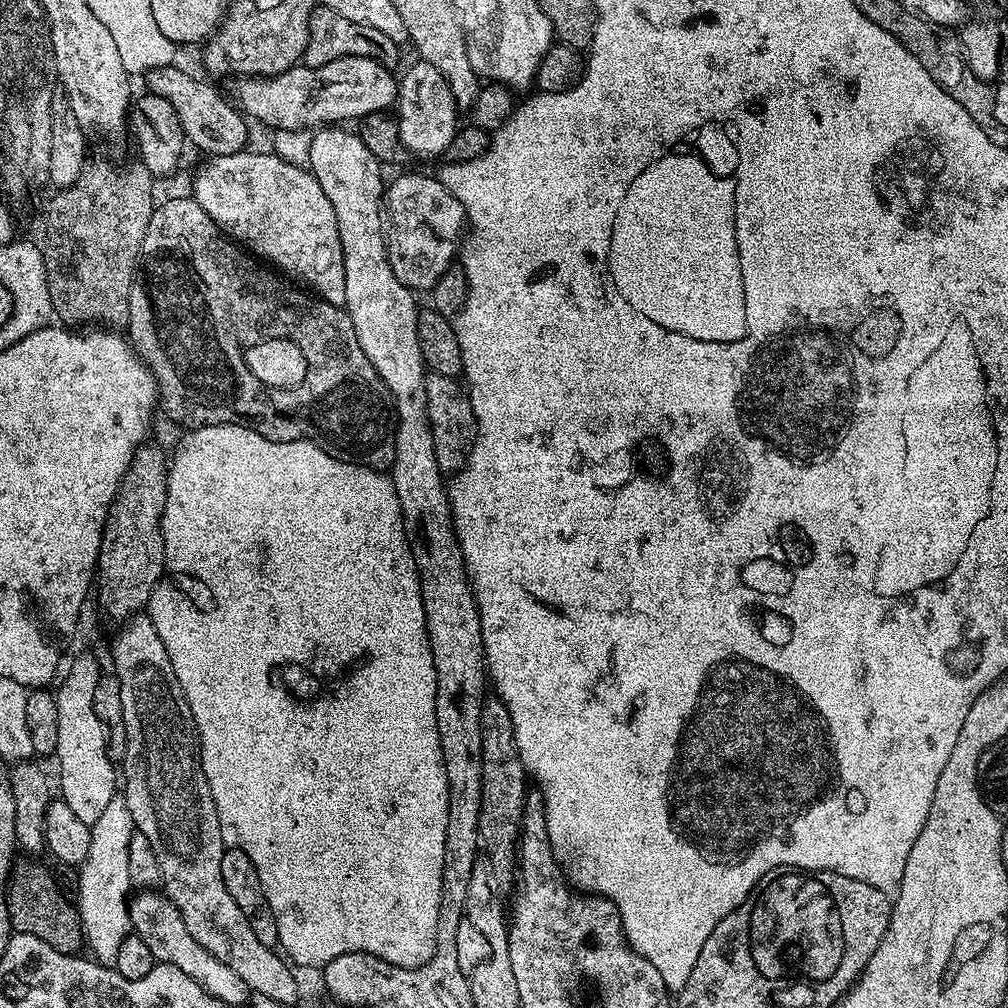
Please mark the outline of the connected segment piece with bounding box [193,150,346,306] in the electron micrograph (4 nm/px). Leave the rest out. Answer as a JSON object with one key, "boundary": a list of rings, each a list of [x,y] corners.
{"boundary":[[[268,150],[252,151],[205,159],[205,164],[194,172],[194,199],[202,206],[202,210],[206,210],[206,214],[210,214],[219,228],[249,253],[275,266],[281,273],[289,272],[284,273],[289,277],[297,276],[301,285],[309,284],[313,288],[311,291],[326,303],[346,305],[346,266],[342,262],[342,238],[338,238],[338,218],[334,218],[334,206],[330,206],[330,198],[326,198],[322,186],[318,186],[307,167],[292,165]]]}

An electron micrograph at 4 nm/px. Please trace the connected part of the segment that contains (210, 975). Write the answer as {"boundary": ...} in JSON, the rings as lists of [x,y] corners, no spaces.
{"boundary":[[[137,891],[128,901],[128,913],[132,919],[131,931],[138,938],[142,938],[142,942],[146,942],[150,954],[154,954],[158,964],[178,966],[182,974],[190,974],[194,982],[201,984],[207,992],[214,994],[214,998],[226,1002],[229,1006],[240,1003],[243,1005],[249,999],[246,982],[242,982],[242,978],[238,978],[238,974],[234,974],[234,970],[230,970],[226,962],[218,962],[218,958],[214,958],[214,954],[206,950],[206,946],[198,946],[194,934],[186,930],[186,922],[178,906],[174,906],[174,902],[169,900],[163,891]]]}

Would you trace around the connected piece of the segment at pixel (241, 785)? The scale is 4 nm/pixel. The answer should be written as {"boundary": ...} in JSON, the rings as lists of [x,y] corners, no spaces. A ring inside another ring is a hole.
{"boundary":[[[243,424],[202,426],[185,431],[183,435],[180,445],[176,448],[176,453],[171,453],[168,465],[166,510],[162,518],[165,573],[156,589],[152,591],[150,604],[151,607],[154,606],[160,611],[160,616],[158,615],[160,637],[164,640],[166,654],[170,658],[170,666],[174,666],[174,678],[178,678],[178,682],[186,694],[186,702],[192,707],[188,714],[192,724],[196,764],[199,765],[200,775],[204,778],[205,788],[208,788],[213,812],[218,817],[224,847],[246,850],[250,862],[254,862],[254,870],[258,870],[264,897],[274,914],[274,922],[278,922],[279,947],[293,965],[301,964],[304,968],[320,970],[342,954],[365,952],[378,958],[385,966],[391,966],[396,970],[426,966],[426,962],[430,962],[430,958],[434,958],[434,950],[438,946],[438,914],[442,902],[442,870],[446,854],[446,822],[448,821],[448,779],[436,721],[434,654],[430,650],[428,641],[424,600],[420,597],[420,575],[416,573],[412,547],[408,544],[408,535],[404,529],[398,494],[394,490],[391,479],[383,471],[363,468],[361,464],[348,464],[344,460],[334,458],[321,445],[314,444],[310,440],[291,440],[290,442],[268,440],[262,434],[258,434],[255,428]],[[198,722],[204,724],[204,732],[200,732]],[[204,760],[212,760],[212,780],[208,780],[208,768],[204,768]],[[212,784],[220,784],[220,804],[216,804],[216,792],[212,792]]]}

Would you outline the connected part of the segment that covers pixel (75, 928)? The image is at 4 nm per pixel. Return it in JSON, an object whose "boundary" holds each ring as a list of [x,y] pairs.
{"boundary":[[[24,858],[21,862],[13,863],[12,875],[8,886],[8,919],[12,921],[13,929],[17,932],[34,934],[34,938],[42,938],[54,950],[59,952],[79,953],[85,947],[84,931],[80,913],[75,905],[62,896],[55,884],[53,869],[39,864],[39,859]]]}

